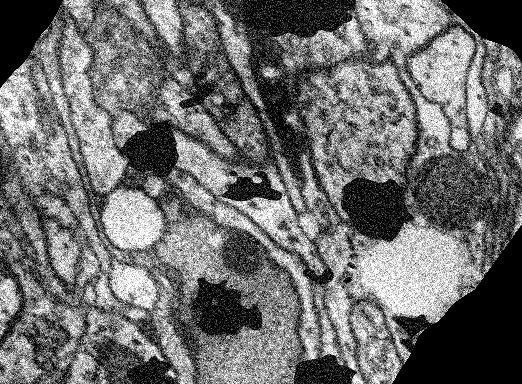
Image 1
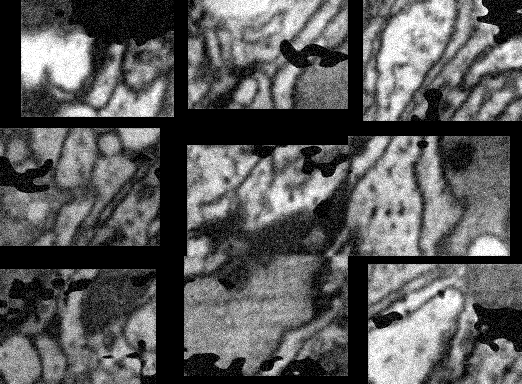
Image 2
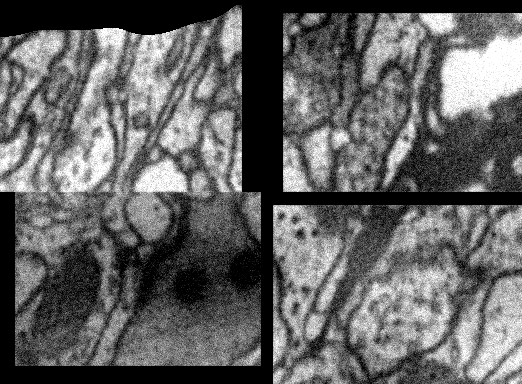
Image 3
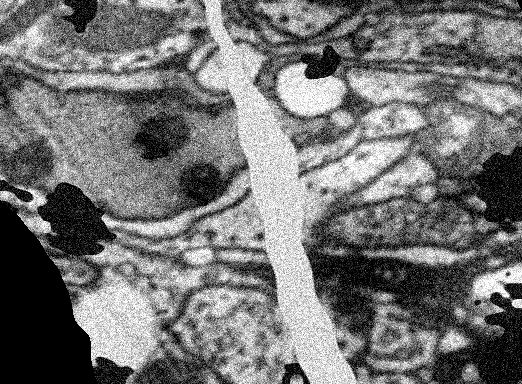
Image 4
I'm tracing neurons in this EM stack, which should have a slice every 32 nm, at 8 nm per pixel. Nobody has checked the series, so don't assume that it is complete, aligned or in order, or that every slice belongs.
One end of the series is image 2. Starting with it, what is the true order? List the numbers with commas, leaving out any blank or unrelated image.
2, 3, 4, 1

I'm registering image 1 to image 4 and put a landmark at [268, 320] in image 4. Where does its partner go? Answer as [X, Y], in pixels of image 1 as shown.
[337, 134]

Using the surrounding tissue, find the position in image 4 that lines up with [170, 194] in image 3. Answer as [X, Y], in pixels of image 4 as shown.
[267, 76]

